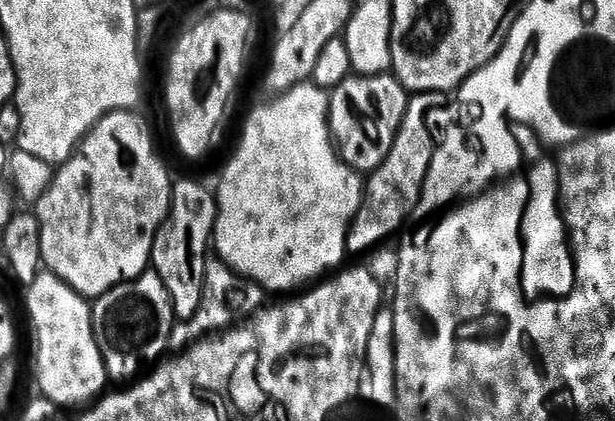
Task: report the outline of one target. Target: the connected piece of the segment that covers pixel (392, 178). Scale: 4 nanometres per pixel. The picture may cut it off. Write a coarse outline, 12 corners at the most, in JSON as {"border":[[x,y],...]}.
{"border":[[414,94],[396,144],[369,175],[351,255],[411,221],[436,149],[426,117],[446,94]]}

